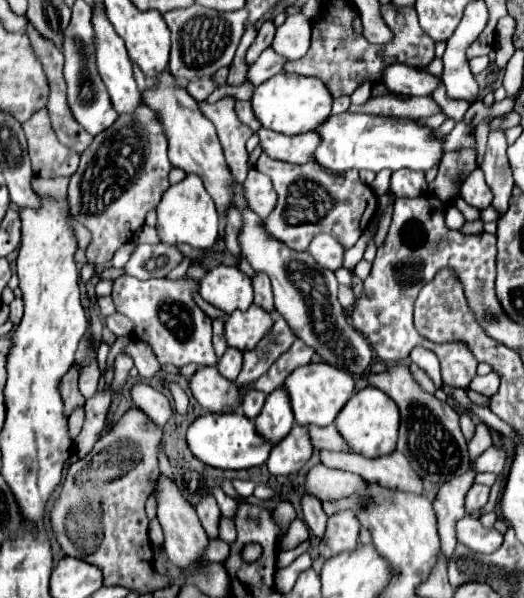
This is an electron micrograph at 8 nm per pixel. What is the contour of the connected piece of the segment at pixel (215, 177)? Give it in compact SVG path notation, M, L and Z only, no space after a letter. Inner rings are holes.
M164 72L160 78L156 78L156 84L148 90L144 90L142 98L150 108L154 108L160 116L160 122L164 126L164 132L168 136L168 158L174 168L184 170L186 174L198 174L204 182L204 188L212 196L218 214L220 214L220 234L218 240L224 240L226 234L226 212L232 208L232 172L228 170L228 164L224 160L224 154L220 150L220 142L216 138L216 130L208 118L198 108L198 102L190 98L190 94L176 86L174 78Z

